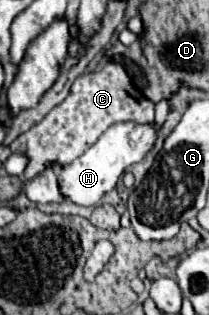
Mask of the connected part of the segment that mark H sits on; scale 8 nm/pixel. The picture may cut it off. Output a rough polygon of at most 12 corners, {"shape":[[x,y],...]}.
{"shape":[[112,124],[56,170],[60,194],[96,206],[154,146],[156,130]]}

